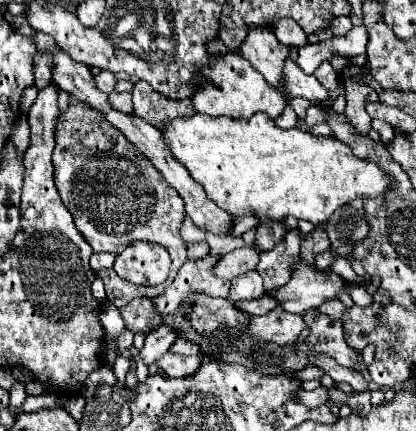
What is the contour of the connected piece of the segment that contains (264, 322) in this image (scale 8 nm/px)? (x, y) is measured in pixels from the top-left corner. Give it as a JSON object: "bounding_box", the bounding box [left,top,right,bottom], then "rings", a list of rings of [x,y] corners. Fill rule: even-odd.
{"bounding_box":[252,306,306,344],"rings":[[[282,306],[274,308],[264,316],[252,316],[252,336],[266,342],[292,344],[300,338],[300,332],[306,328],[300,314],[286,312]]]}

